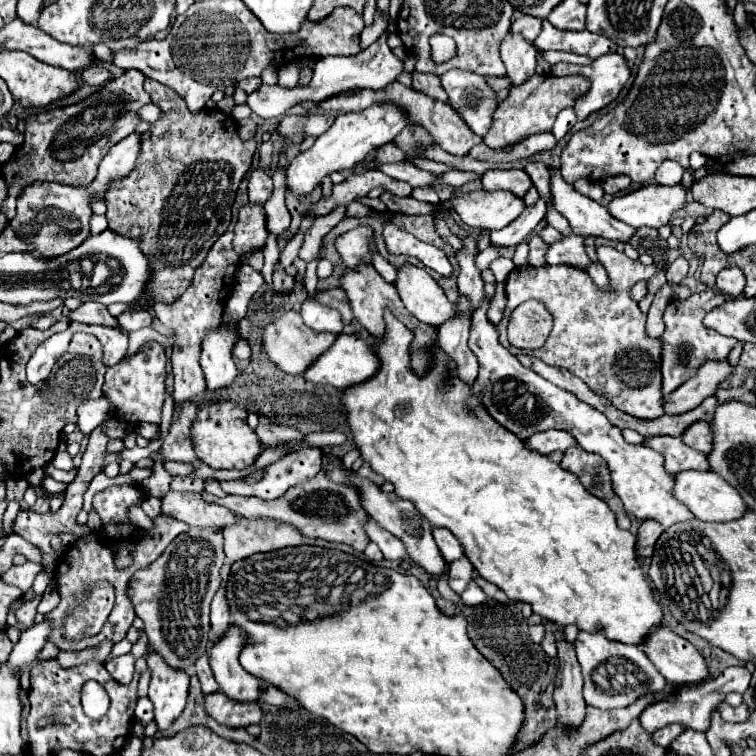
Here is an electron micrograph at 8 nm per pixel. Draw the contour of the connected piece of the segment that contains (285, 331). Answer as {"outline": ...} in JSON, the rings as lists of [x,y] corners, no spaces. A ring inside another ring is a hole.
{"outline":[[[288,310],[288,312],[284,312],[284,316],[276,316],[272,320],[272,324],[268,324],[264,328],[262,352],[282,372],[286,372],[286,374],[302,374],[308,368],[310,360],[314,360],[314,356],[320,356],[320,352],[324,352],[332,342],[334,342],[334,334],[330,334],[330,332],[314,332],[312,328],[308,328],[302,322],[300,312]]]}

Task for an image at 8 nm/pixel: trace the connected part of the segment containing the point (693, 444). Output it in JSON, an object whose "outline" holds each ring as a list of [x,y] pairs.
{"outline":[[[698,420],[698,422],[690,424],[690,428],[686,428],[680,438],[690,448],[700,450],[704,454],[710,454],[710,426],[704,420]]]}

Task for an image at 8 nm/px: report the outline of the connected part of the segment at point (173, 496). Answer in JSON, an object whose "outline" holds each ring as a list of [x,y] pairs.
{"outline":[[[170,490],[162,498],[162,514],[174,516],[190,526],[230,526],[234,524],[234,512],[218,504],[208,504],[200,492],[174,492]]]}

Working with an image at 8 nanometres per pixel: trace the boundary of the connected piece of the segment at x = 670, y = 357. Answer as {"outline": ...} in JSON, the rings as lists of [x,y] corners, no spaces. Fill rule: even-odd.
{"outline":[[[704,290],[704,292],[694,292],[686,300],[672,300],[668,304],[668,310],[664,312],[664,324],[666,330],[660,336],[662,342],[662,394],[674,392],[680,384],[690,380],[690,376],[696,376],[698,368],[708,362],[708,360],[726,360],[730,350],[738,344],[738,340],[728,338],[718,334],[712,328],[704,326],[704,316],[714,310],[716,306],[724,304],[724,294],[718,294],[714,290]]]}

